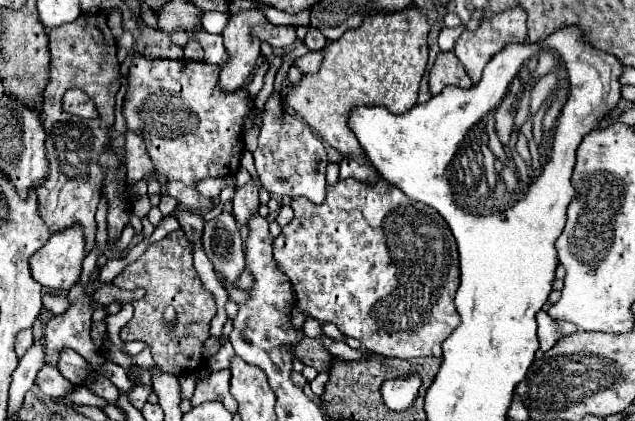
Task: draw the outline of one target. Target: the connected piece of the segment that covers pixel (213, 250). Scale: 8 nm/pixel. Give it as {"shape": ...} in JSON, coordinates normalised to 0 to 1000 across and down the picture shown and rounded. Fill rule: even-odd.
{"shape":[[[351,501],[345,515],[323,530],[320,591],[332,615],[339,644],[351,653],[351,682],[357,691],[370,686],[373,663],[386,639],[386,601],[367,506]]]}

